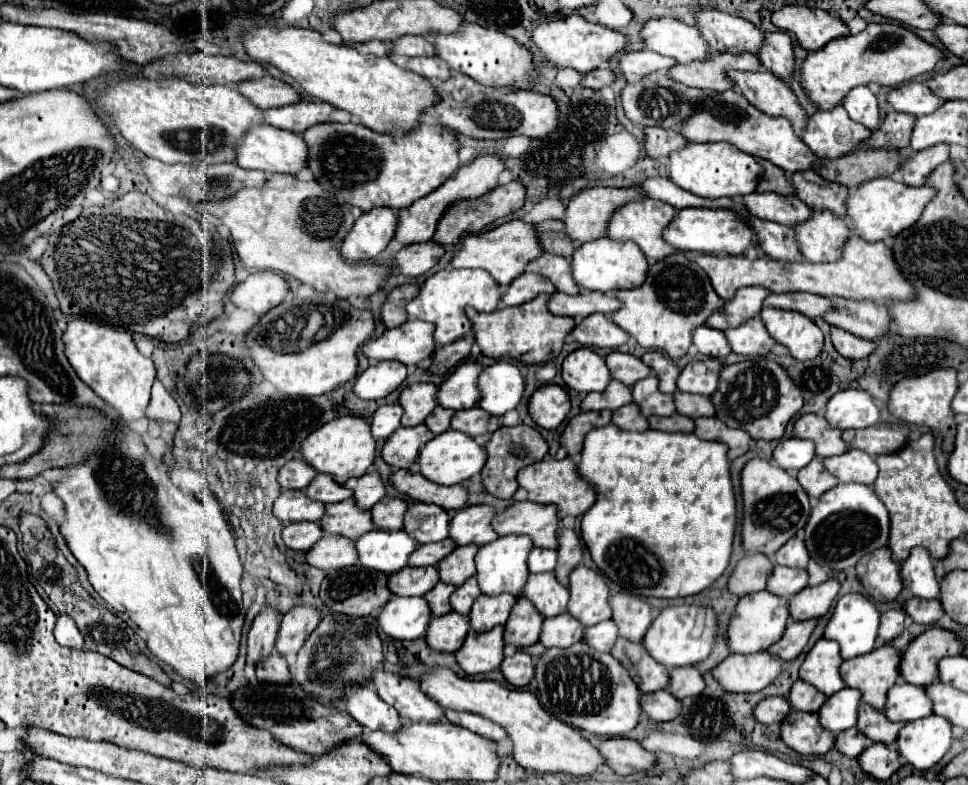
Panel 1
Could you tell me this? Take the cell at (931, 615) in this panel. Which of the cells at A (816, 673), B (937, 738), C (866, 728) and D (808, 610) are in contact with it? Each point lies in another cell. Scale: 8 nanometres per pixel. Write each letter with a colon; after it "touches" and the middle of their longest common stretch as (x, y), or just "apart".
A: apart
B: apart
C: apart
D: apart

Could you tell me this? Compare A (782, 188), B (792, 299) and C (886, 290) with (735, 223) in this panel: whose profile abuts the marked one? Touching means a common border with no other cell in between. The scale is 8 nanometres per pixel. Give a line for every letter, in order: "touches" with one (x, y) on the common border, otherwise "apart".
A: apart
B: apart
C: touches (718, 254)

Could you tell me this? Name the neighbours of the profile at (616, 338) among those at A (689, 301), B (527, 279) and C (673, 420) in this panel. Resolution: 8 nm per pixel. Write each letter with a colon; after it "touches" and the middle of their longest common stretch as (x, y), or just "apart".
A: touches (620, 327)
B: apart
C: apart

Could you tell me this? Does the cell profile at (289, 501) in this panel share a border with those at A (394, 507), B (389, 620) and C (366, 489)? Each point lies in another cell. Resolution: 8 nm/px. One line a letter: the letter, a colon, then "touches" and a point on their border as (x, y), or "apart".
A: apart
B: apart
C: apart

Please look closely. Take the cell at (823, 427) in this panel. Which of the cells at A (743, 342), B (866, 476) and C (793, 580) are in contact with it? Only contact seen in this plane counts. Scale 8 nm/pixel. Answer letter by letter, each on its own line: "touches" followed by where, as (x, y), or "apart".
A: apart
B: touches (836, 455)
C: apart

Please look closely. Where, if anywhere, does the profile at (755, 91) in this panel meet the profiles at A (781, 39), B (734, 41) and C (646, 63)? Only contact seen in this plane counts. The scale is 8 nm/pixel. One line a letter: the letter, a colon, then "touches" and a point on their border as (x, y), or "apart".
A: touches (775, 74)
B: apart
C: apart

